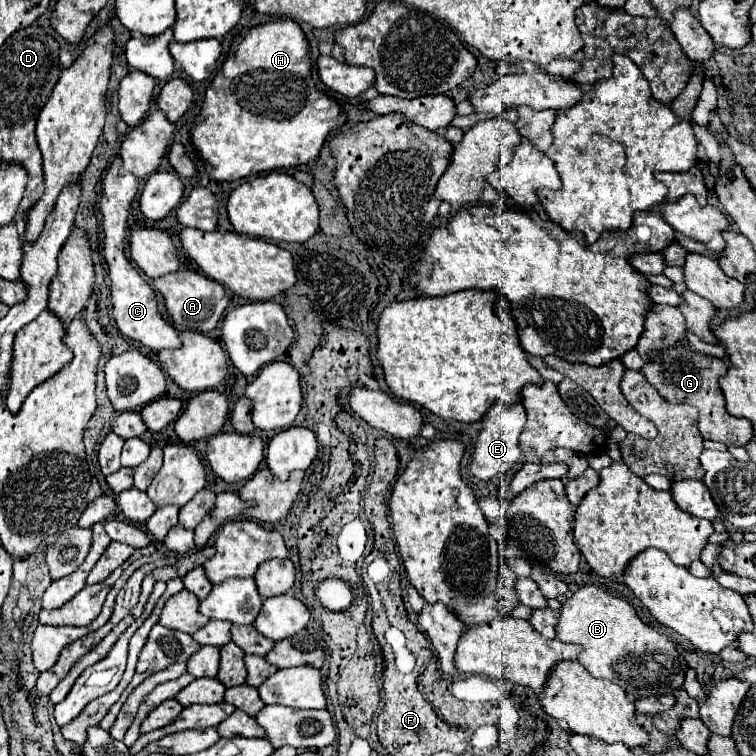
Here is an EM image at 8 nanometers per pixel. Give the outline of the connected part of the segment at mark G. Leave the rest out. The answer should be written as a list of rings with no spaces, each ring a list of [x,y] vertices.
[[[676,346],[672,350],[662,350],[654,360],[646,362],[642,368],[644,376],[660,392],[660,396],[670,404],[692,404],[698,408],[698,428],[704,440],[724,442],[726,446],[746,446],[754,438],[754,426],[748,420],[730,416],[724,408],[724,396],[718,386],[718,378],[726,374],[726,362],[714,356],[698,354]]]

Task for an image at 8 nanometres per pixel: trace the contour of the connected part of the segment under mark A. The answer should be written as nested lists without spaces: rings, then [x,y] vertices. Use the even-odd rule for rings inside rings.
[[[178,270],[172,274],[164,274],[152,282],[152,286],[164,296],[166,312],[170,314],[174,326],[178,330],[196,330],[196,332],[210,332],[220,322],[230,298],[226,288],[208,276],[192,270]]]

